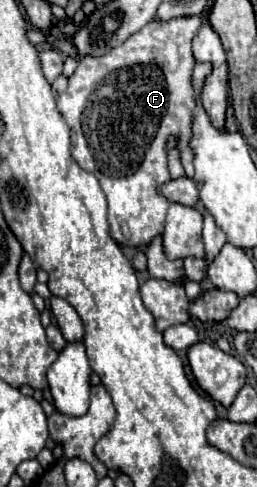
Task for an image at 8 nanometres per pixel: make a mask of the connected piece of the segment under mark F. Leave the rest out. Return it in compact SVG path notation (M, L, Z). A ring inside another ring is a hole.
M180 17L166 23L150 21L144 29L128 37L128 41L114 47L110 53L102 57L82 57L68 79L68 89L58 95L58 111L70 125L72 157L84 171L90 171L100 181L108 199L110 235L120 245L142 247L164 231L164 219L170 203L158 195L158 185L170 179L166 157L168 137L176 135L176 139L186 145L192 137L192 39L200 25L200 17Z

